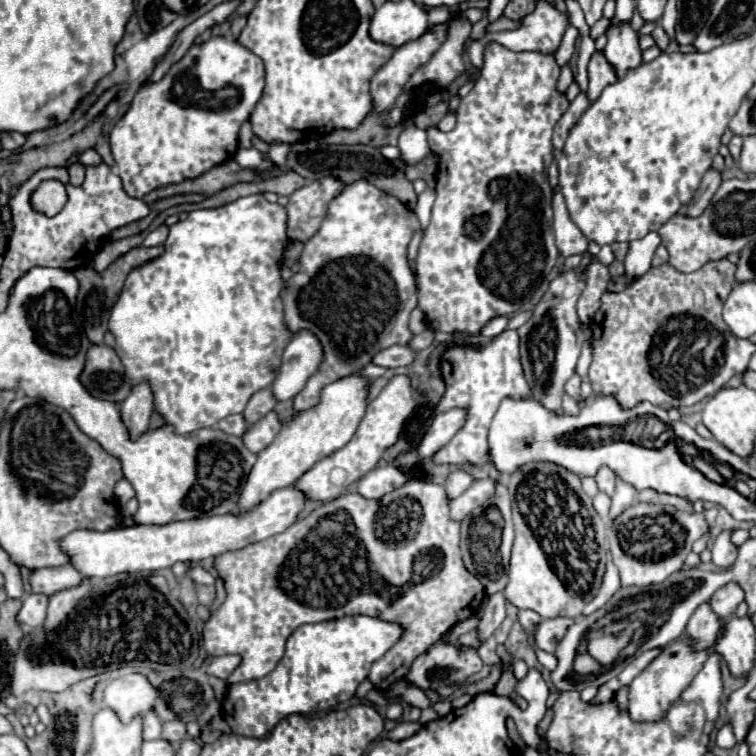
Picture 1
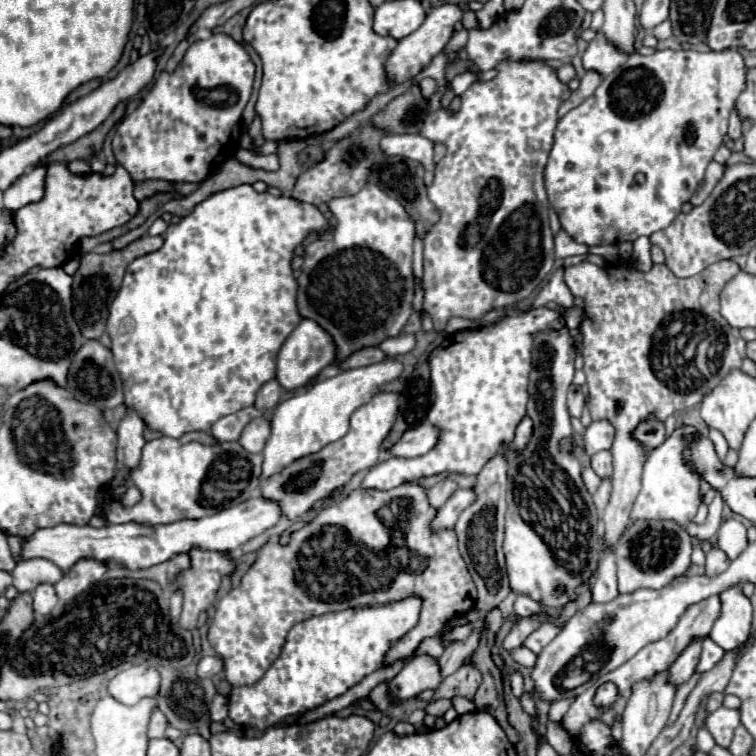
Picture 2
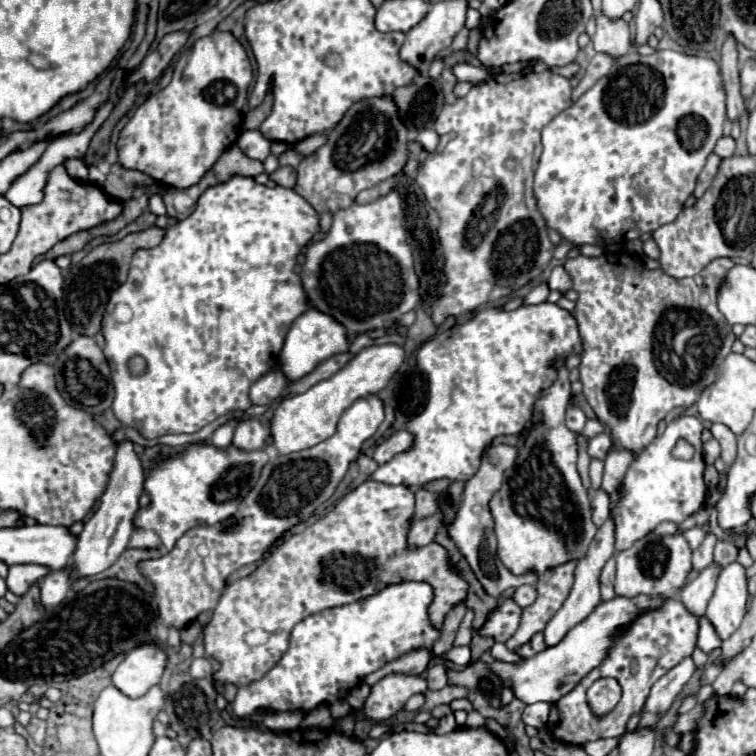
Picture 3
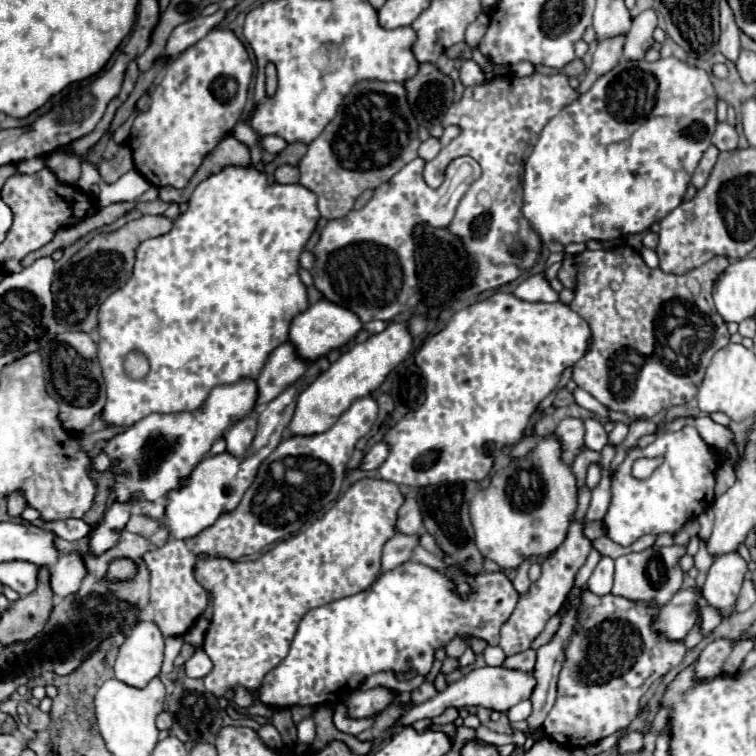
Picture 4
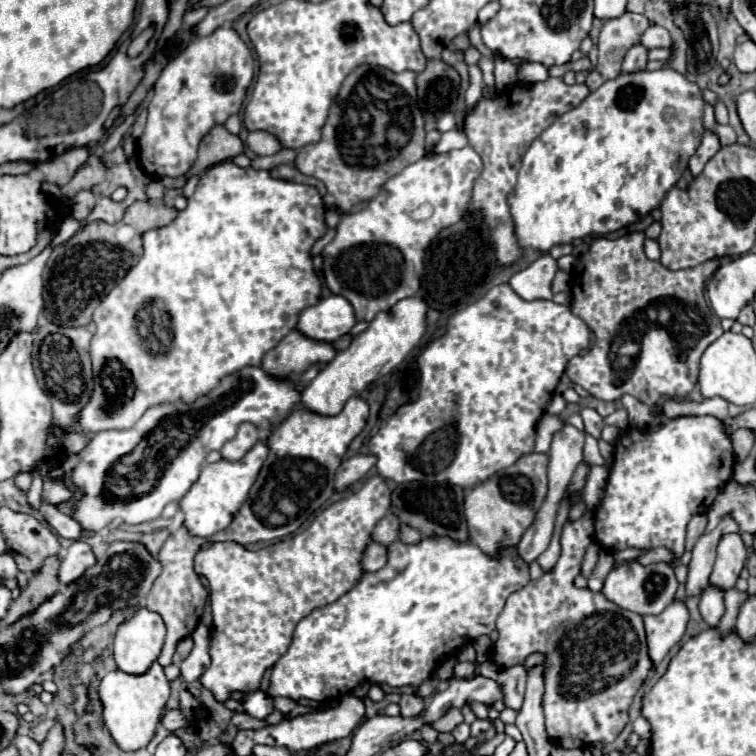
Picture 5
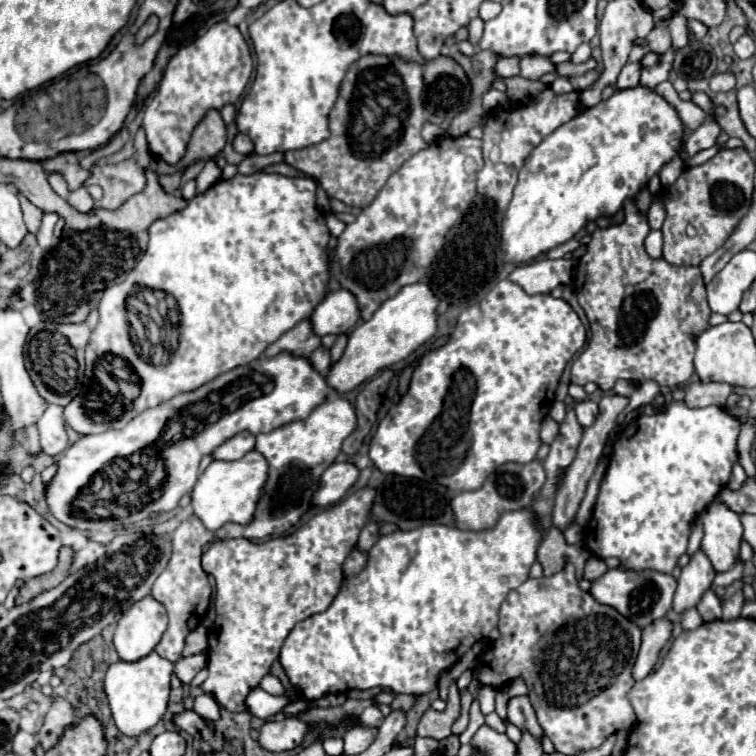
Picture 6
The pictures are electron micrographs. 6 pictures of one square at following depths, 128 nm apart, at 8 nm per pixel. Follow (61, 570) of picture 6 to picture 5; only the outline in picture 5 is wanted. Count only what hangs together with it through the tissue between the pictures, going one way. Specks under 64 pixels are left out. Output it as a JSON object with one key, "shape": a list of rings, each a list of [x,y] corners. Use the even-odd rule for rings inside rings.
{"shape":[[[50,556],[44,562],[42,570],[30,578],[28,586],[22,590],[22,594],[8,608],[8,614],[6,614],[6,620],[4,620],[6,624],[12,624],[18,618],[22,618],[24,614],[34,612],[46,598],[50,598],[58,592],[58,588],[60,588],[60,582],[58,582],[58,576],[56,576],[58,568],[60,568],[60,558]]]}

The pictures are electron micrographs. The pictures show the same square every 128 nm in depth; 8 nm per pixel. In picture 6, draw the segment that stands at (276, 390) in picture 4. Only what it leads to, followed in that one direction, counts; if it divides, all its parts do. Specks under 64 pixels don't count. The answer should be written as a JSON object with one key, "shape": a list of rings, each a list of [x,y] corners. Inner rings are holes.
{"shape":[[[302,320],[292,330],[282,334],[272,346],[268,346],[264,354],[276,356],[280,352],[292,352],[296,356],[310,356],[318,346],[322,346],[322,342],[320,342],[320,336],[312,330],[312,322]]]}

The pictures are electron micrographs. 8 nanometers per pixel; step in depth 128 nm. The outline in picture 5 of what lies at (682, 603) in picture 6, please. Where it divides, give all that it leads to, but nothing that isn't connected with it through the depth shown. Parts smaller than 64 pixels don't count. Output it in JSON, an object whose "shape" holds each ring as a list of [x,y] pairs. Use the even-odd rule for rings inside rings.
{"shape":[[[724,518],[712,532],[700,536],[692,550],[692,560],[688,564],[688,578],[686,578],[686,596],[700,596],[702,590],[710,584],[710,572],[716,560],[716,544],[722,534],[738,532],[738,524],[732,518]]]}

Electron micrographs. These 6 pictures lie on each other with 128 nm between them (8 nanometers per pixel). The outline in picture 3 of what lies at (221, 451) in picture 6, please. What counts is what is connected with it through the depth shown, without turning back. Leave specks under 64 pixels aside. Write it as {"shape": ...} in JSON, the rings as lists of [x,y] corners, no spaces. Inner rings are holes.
{"shape":[[[244,418],[232,436],[232,444],[244,452],[260,450],[268,438],[268,428],[256,418]]]}

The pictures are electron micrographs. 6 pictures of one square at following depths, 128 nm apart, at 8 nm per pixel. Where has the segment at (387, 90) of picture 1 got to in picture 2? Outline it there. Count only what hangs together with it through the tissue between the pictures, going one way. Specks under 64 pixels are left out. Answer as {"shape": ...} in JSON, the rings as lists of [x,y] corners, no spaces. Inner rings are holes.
{"shape":[[[442,4],[442,6],[430,8],[424,24],[416,32],[412,32],[404,40],[400,40],[396,50],[390,54],[390,58],[386,62],[386,72],[388,72],[390,80],[392,80],[392,84],[410,80],[422,68],[426,68],[430,64],[430,60],[446,48],[446,44],[448,44],[448,40],[450,40],[450,36],[454,32],[454,24],[460,22],[460,20],[462,20],[462,10],[456,4]]]}

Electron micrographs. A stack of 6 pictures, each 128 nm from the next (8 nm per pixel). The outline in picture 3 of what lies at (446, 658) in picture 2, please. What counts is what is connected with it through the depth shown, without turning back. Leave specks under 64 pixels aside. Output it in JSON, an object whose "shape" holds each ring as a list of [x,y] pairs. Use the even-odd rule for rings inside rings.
{"shape":[[[436,664],[430,670],[426,670],[426,682],[428,682],[428,690],[442,690],[446,686],[446,668]]]}

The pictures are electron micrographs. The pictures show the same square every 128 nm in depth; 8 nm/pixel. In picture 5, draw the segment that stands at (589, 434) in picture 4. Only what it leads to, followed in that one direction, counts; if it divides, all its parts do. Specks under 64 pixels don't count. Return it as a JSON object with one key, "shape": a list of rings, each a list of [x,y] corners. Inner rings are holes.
{"shape":[[[582,408],[580,410],[580,416],[584,420],[584,426],[586,426],[586,432],[592,434],[594,438],[600,438],[600,432],[604,428],[604,418],[594,410],[594,408]]]}

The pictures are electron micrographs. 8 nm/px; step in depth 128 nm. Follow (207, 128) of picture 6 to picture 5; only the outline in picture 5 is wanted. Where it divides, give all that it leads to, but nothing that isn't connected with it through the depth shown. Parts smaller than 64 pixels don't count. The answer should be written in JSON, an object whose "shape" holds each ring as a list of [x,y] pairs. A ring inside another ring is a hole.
{"shape":[[[218,124],[200,142],[196,164],[182,176],[182,180],[180,178],[162,178],[162,184],[166,188],[184,186],[184,178],[190,178],[192,174],[200,174],[200,172],[204,172],[206,168],[210,168],[210,166],[214,166],[218,162],[224,162],[228,158],[234,158],[234,156],[242,154],[242,148],[244,148],[244,144],[240,142],[240,138],[230,134],[224,126]]]}

